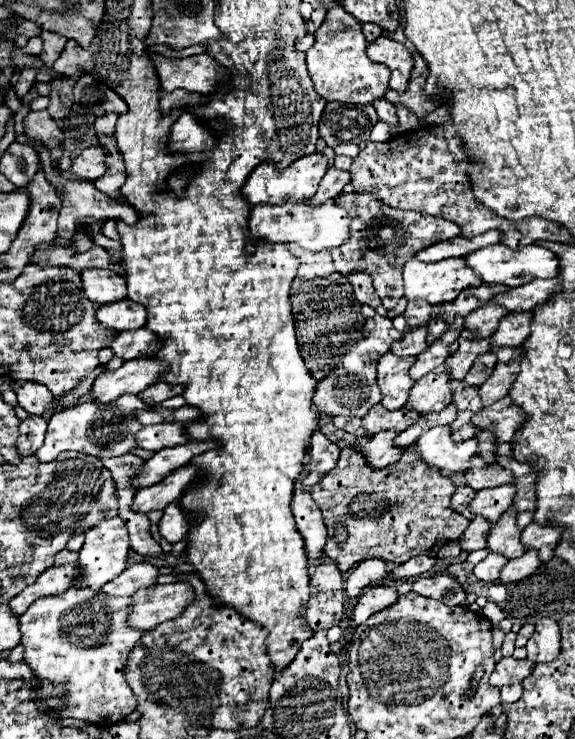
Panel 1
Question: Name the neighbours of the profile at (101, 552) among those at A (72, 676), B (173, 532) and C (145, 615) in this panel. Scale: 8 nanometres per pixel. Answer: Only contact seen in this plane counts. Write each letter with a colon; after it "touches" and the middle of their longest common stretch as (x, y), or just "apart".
A: touches (86, 588)
B: apart
C: apart

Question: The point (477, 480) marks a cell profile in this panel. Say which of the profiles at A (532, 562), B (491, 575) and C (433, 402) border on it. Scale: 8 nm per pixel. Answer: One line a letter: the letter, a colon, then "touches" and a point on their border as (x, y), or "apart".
A: apart
B: apart
C: apart

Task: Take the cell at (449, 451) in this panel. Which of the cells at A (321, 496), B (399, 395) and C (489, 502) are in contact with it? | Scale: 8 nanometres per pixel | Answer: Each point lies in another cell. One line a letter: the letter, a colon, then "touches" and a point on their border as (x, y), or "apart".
A: touches (425, 465)
B: apart
C: apart

